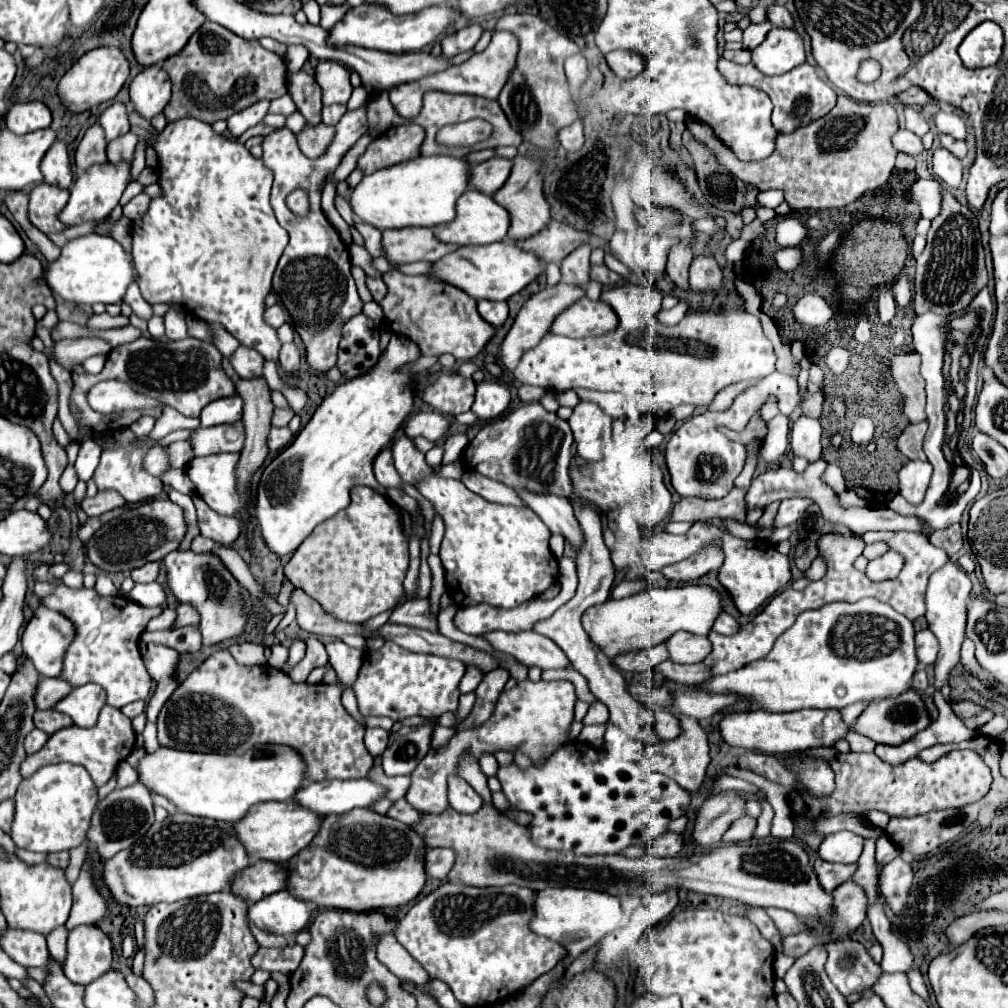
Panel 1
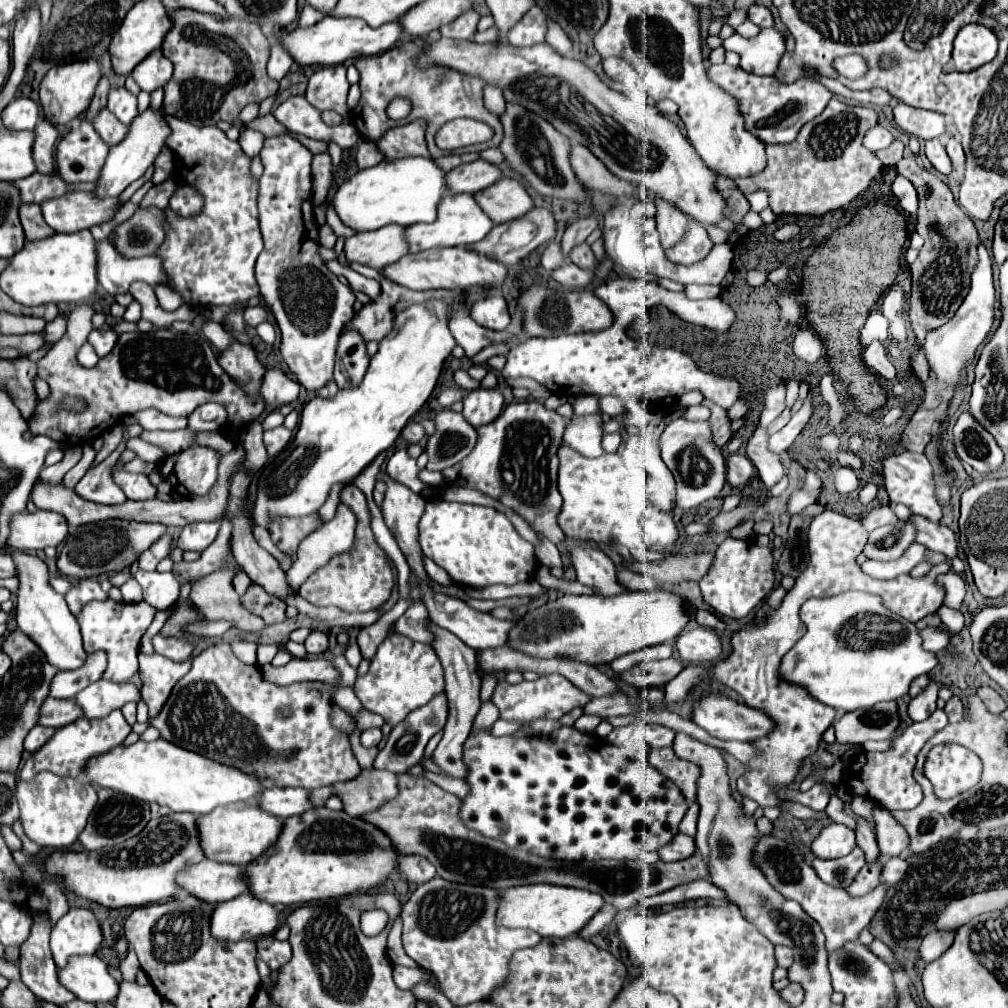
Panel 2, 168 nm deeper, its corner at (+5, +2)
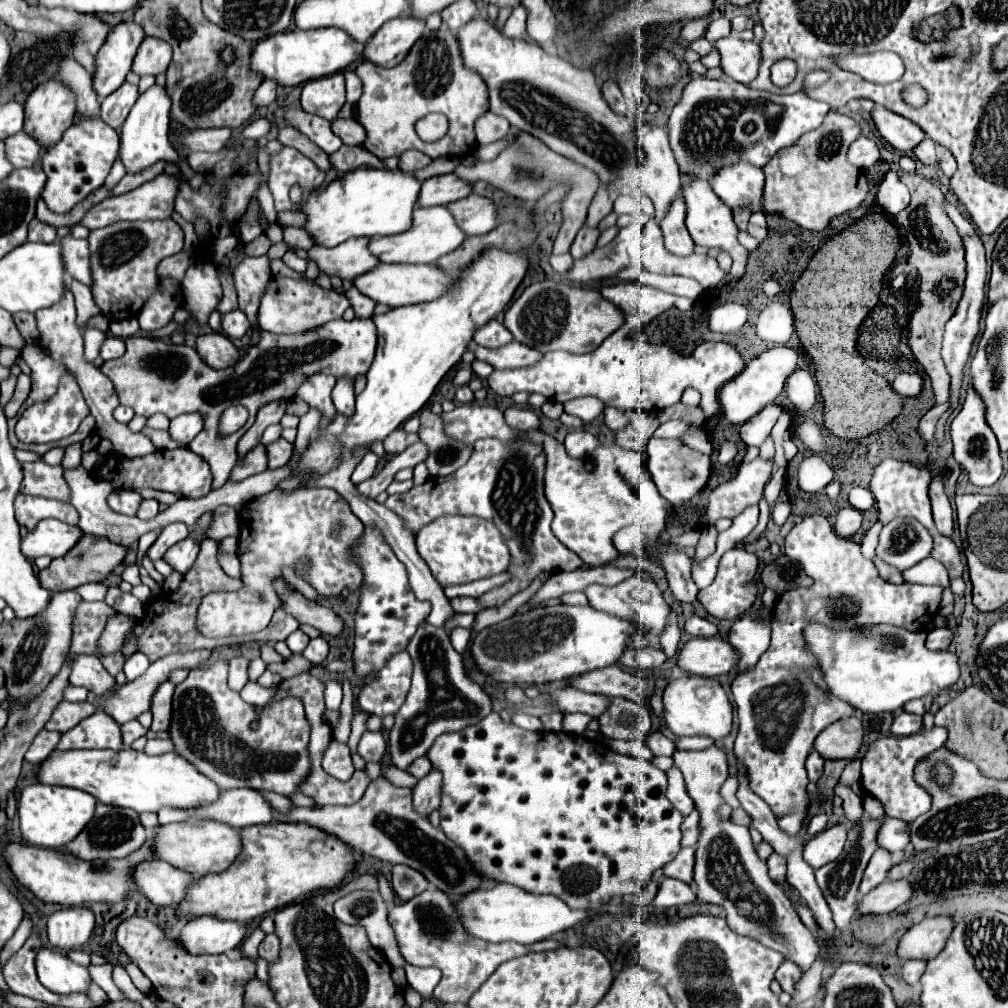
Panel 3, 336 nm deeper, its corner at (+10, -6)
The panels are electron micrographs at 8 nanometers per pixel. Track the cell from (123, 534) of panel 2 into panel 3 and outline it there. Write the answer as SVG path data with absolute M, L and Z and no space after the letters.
M82 535L80 541L76 543L76 547L72 547L72 551L68 551L64 557L52 559L50 567L46 567L38 573L38 579L40 579L40 585L46 587L48 591L74 589L84 583L102 583L124 561L126 553L128 553L126 545L118 545L118 543L112 543L112 541L108 541L104 537L96 537L96 535Z

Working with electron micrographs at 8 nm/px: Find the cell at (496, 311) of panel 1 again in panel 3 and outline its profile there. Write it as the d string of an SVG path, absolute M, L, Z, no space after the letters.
M492 319L492 321L488 321L486 325L482 325L474 331L474 341L482 347L496 349L496 347L502 347L502 345L510 343L512 333L498 319Z

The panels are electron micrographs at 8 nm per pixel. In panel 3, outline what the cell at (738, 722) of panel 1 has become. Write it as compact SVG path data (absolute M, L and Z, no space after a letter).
M704 677L676 679L664 689L662 701L666 709L664 721L674 735L688 735L688 737L702 735L718 741L728 737L732 731L732 705L716 679L704 679Z

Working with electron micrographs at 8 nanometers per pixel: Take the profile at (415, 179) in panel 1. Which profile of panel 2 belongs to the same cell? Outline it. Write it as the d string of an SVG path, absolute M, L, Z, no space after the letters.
M407 157L385 159L375 167L367 167L347 177L337 185L331 207L339 219L355 231L373 231L383 225L413 225L431 223L437 217L437 203L445 193L445 171L441 171L433 159Z

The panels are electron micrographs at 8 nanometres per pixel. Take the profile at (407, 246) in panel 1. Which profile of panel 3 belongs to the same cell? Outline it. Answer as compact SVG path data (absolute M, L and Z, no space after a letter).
M348 239L332 249L314 245L308 251L308 257L312 257L318 263L318 269L326 275L338 275L340 279L356 279L358 275L368 273L380 263L380 259L376 259L376 255L368 251L370 241L372 239Z

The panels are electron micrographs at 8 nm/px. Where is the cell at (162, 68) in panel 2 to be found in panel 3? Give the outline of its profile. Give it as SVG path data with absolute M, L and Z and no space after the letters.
M146 37L140 45L140 51L134 57L134 65L132 71L140 77L144 75L160 75L168 69L172 59L172 49L166 41L154 39L154 37Z

